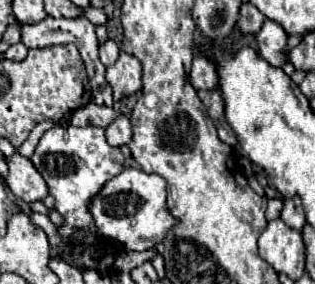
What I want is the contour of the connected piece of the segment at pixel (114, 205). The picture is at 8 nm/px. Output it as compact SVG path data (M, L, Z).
M123 169L89 201L89 213L97 227L97 235L115 243L125 251L147 251L163 241L165 233L175 225L165 205L165 179L147 175L141 169Z

